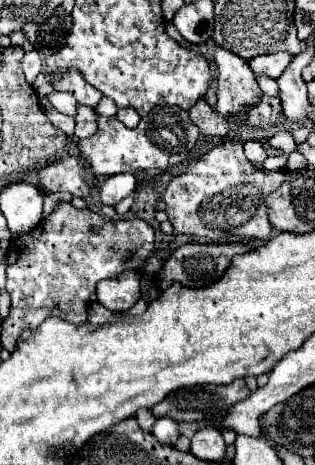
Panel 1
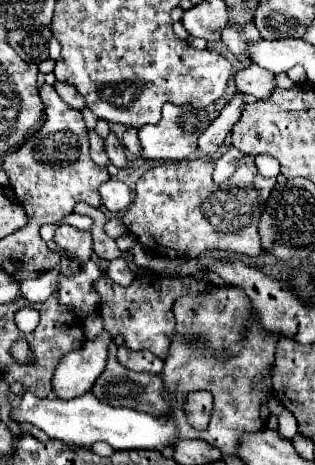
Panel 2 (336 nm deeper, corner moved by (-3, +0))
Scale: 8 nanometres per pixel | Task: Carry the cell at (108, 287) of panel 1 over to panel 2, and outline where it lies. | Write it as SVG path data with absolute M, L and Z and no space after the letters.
M102 331L102 335L94 341L86 341L82 349L66 353L62 361L58 361L58 369L52 377L52 393L58 399L74 399L94 385L98 375L102 373L108 357L108 345L112 337Z

